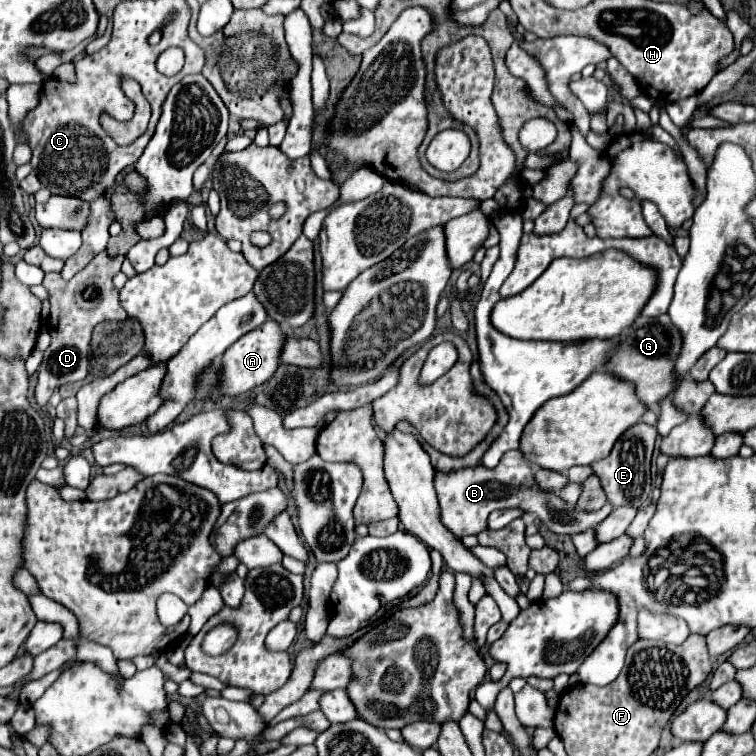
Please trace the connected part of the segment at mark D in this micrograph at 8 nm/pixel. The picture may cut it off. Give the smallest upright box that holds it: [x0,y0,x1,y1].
[35,251,127,407]

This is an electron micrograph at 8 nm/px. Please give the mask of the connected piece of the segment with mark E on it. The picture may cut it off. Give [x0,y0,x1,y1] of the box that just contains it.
[593,423,657,507]

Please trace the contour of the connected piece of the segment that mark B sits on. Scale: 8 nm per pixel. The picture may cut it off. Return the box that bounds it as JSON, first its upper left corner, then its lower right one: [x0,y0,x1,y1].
[433,449,613,537]

